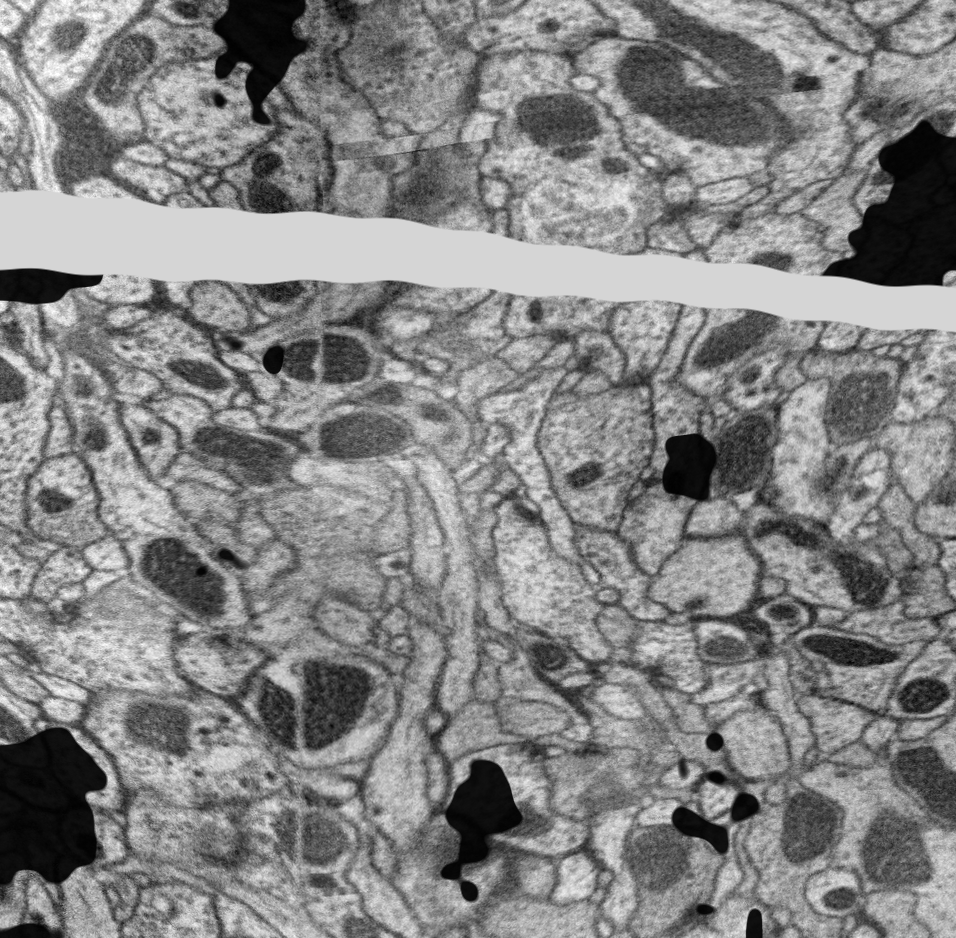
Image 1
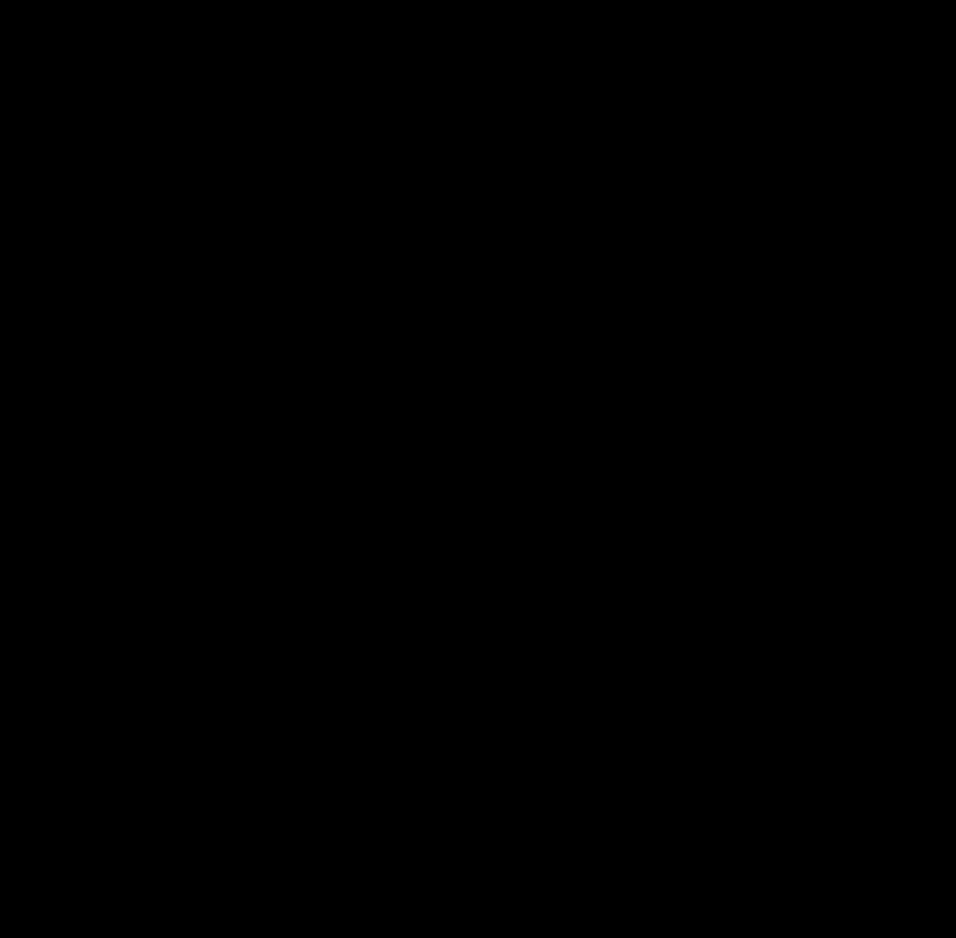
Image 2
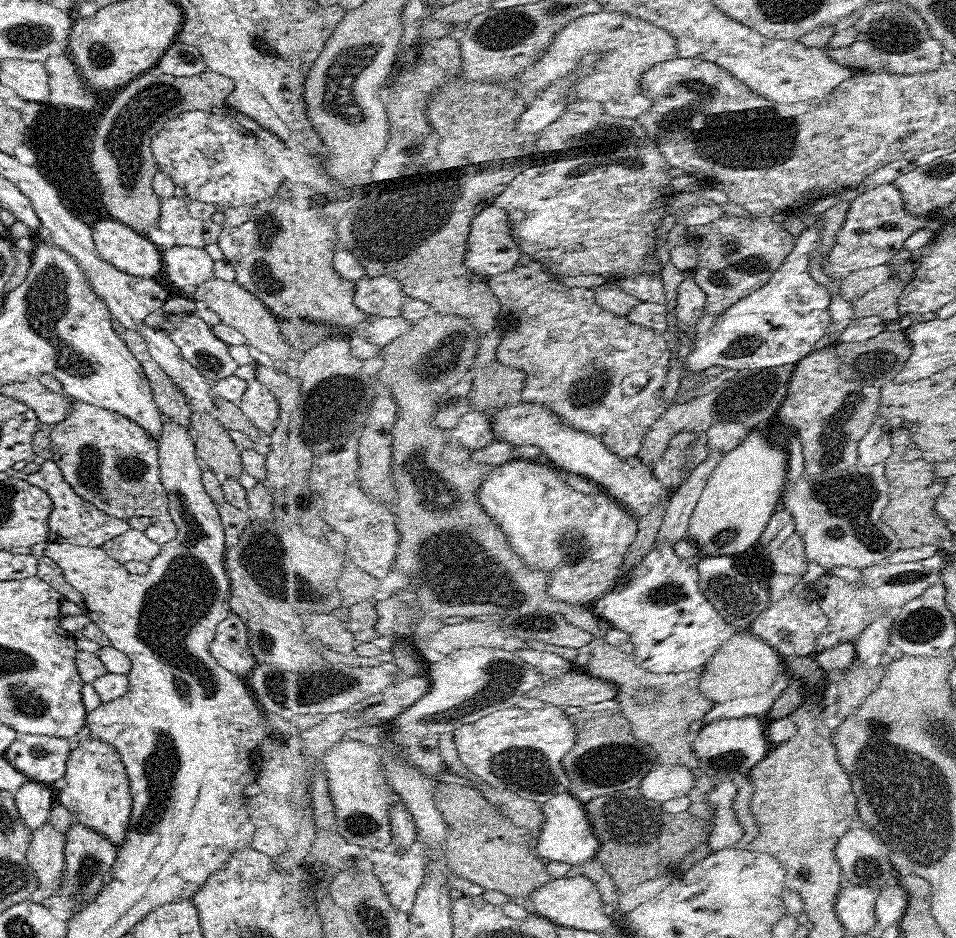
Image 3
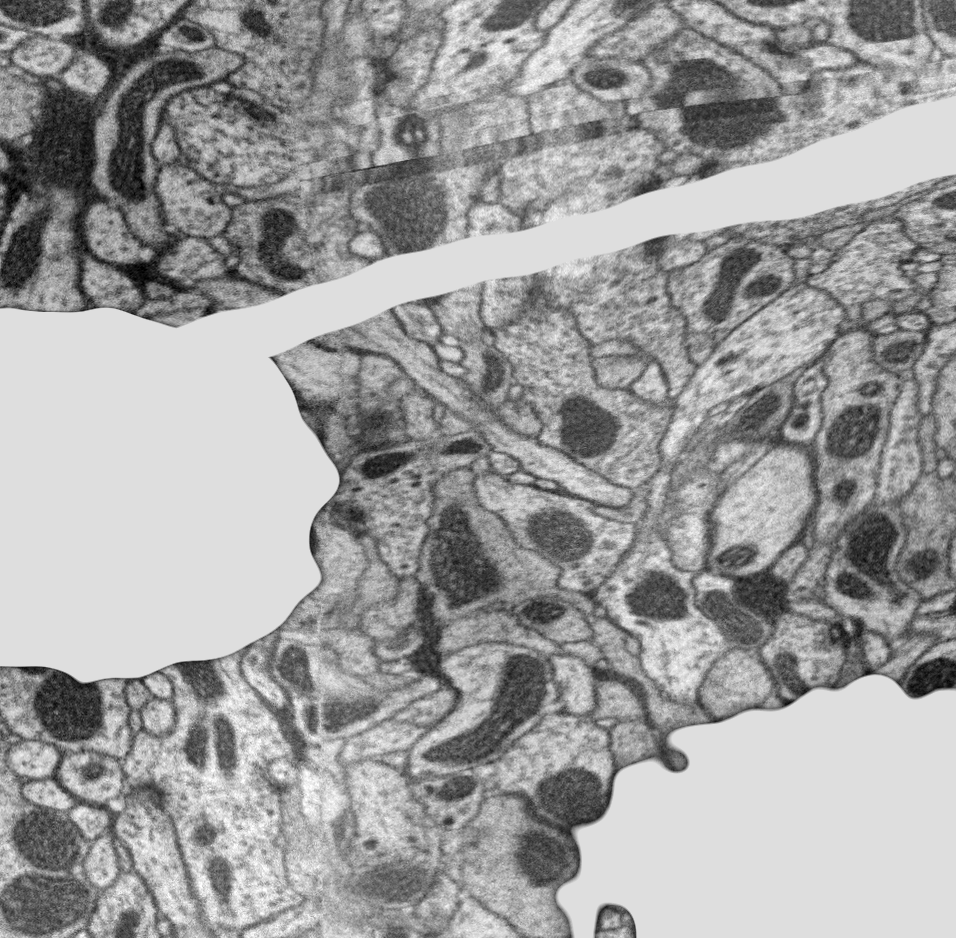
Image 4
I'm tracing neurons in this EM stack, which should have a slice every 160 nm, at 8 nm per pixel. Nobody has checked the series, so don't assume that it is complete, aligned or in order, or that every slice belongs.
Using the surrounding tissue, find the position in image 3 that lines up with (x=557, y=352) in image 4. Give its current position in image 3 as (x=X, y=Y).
(x=555, y=277)

